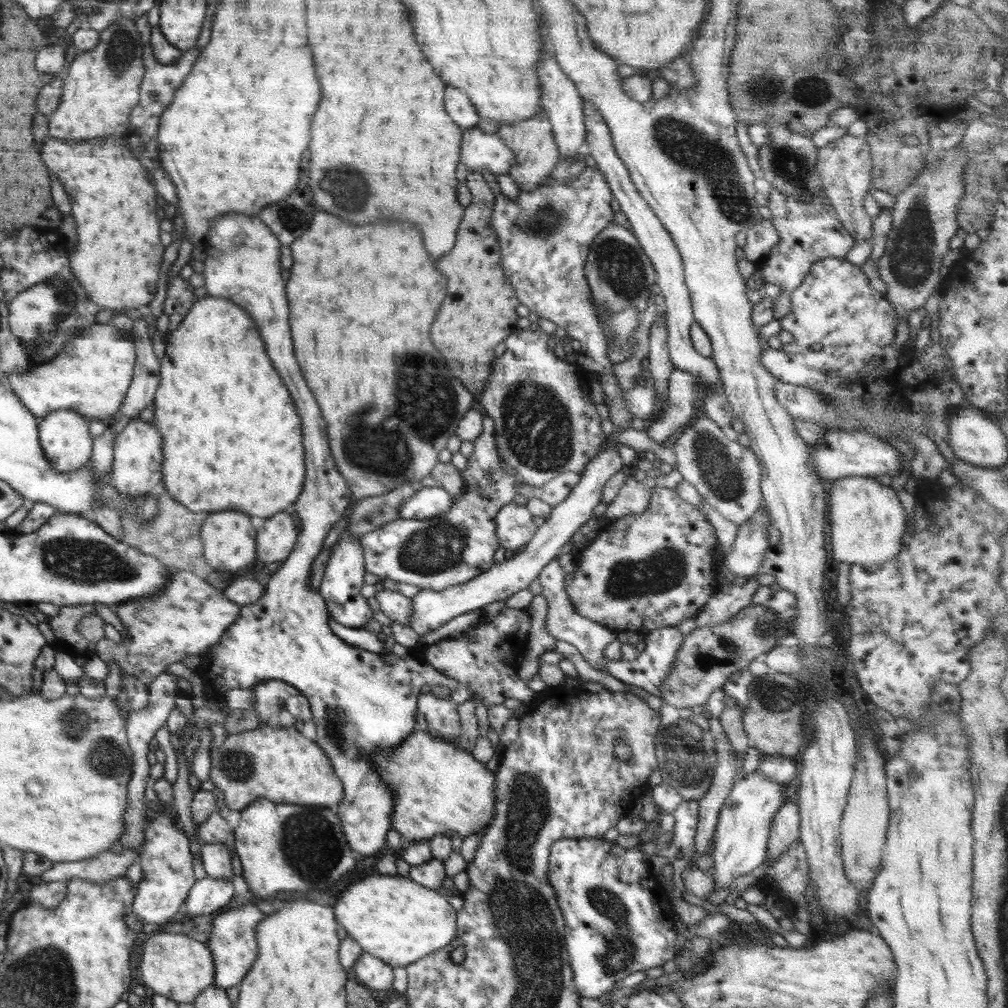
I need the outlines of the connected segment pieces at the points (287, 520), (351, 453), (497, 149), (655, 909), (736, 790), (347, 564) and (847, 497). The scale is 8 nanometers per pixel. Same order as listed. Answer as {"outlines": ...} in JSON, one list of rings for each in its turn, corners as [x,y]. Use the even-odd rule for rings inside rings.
{"outlines":[[[[291,508],[258,522],[255,558],[266,564],[283,561],[293,549],[298,533]]],[[[318,212],[312,220],[312,226],[306,230],[304,236],[294,240],[290,250],[292,250],[294,266],[286,282],[286,292],[288,292],[288,302],[290,302],[290,330],[292,330],[292,340],[294,340],[294,352],[296,352],[296,360],[300,368],[304,368],[302,376],[308,382],[314,398],[318,400],[322,418],[328,424],[326,430],[328,430],[329,448],[338,473],[348,481],[354,500],[378,496],[407,483],[421,482],[440,463],[438,455],[447,448],[448,439],[455,435],[459,420],[471,409],[471,402],[474,400],[472,393],[468,392],[448,372],[442,354],[436,352],[428,336],[430,326],[438,314],[438,308],[446,296],[447,280],[434,268],[434,262],[428,258],[428,252],[422,246],[422,234],[416,228],[406,226],[402,222],[366,226],[366,230],[344,230],[344,222],[340,218],[326,214],[326,212]]],[[[478,126],[465,129],[459,157],[468,171],[484,169],[494,175],[508,173],[515,163],[513,150],[497,133],[485,133]]],[[[661,813],[657,814],[654,820],[648,821],[646,830],[640,834],[641,841],[639,846],[633,849],[625,849],[618,845],[617,841],[606,841],[604,838],[559,838],[550,847],[547,877],[549,878],[550,886],[556,893],[557,903],[565,920],[565,942],[569,954],[570,968],[572,968],[573,972],[574,985],[578,995],[584,998],[598,999],[605,992],[613,991],[615,984],[625,979],[629,974],[640,972],[640,970],[645,971],[655,966],[663,966],[675,957],[674,941],[678,932],[675,927],[676,918],[673,916],[671,900],[668,898],[668,893],[664,891],[663,886],[656,881],[657,873],[652,868],[649,857],[646,858],[641,850],[643,844],[650,842],[662,832],[658,825],[660,815]]],[[[758,769],[734,783],[720,809],[713,840],[711,857],[715,868],[710,876],[718,890],[726,889],[738,876],[750,873],[767,860],[769,830],[774,815],[787,800],[784,790],[785,785],[770,780]]],[[[343,528],[339,541],[334,544],[329,561],[324,566],[324,578],[320,582],[319,595],[324,599],[329,618],[350,627],[361,627],[373,615],[367,599],[360,594],[364,586],[365,564],[359,537]]],[[[852,476],[832,482],[827,490],[828,532],[835,563],[882,565],[897,557],[907,532],[906,513],[892,487],[882,485],[877,476]]]]}

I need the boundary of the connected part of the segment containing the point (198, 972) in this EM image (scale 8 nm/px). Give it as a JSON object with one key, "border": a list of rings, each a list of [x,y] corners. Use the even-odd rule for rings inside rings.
{"border":[[[154,934],[143,944],[142,962],[139,972],[144,987],[151,988],[155,994],[166,996],[180,1003],[194,1003],[202,990],[214,985],[214,962],[206,943],[198,942],[184,934]]]}

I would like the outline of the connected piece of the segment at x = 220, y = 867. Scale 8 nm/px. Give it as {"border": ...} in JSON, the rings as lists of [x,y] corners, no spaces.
{"border":[[[232,841],[201,845],[201,860],[208,876],[216,880],[221,878],[232,879],[234,876],[230,855],[232,847],[234,847]]]}

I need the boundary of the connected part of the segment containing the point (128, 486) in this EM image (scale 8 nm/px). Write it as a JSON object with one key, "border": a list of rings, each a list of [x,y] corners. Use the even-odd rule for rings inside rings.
{"border":[[[140,418],[133,419],[116,437],[114,464],[109,473],[110,483],[114,484],[114,488],[122,494],[122,497],[128,497],[128,499],[144,497],[162,481],[164,466],[165,448],[161,432],[152,422],[146,422]]]}

